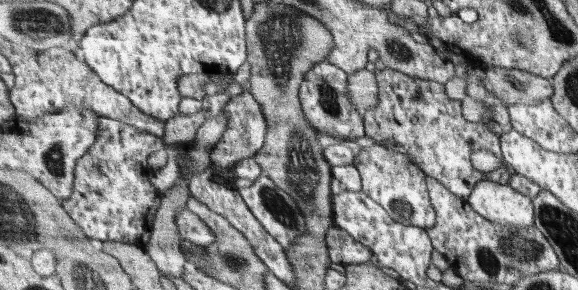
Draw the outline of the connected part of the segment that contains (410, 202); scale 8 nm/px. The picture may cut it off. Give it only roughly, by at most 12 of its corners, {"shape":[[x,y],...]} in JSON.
{"shape":[[376,143],[356,154],[362,189],[395,221],[426,230],[428,176]]}

